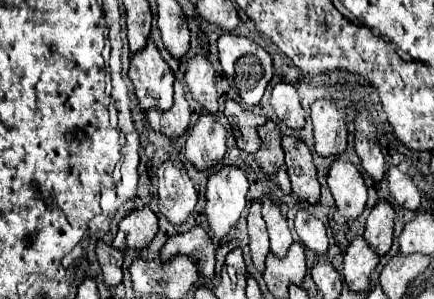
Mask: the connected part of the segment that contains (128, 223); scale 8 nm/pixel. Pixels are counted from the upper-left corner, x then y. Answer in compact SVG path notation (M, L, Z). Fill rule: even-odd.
M143 207L143 209L129 213L119 223L119 233L113 245L117 249L121 249L121 245L129 249L143 249L153 241L157 231L159 231L157 215L149 207Z

